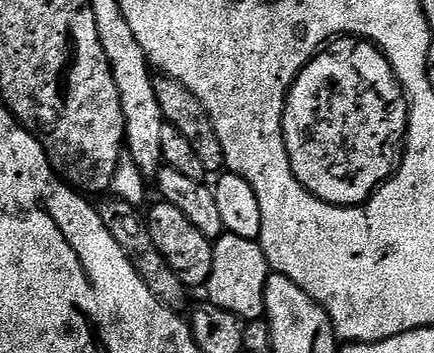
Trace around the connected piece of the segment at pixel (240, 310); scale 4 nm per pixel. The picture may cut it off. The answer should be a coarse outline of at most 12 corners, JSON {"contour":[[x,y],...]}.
{"contour":[[256,239],[213,241],[208,303],[243,321],[265,314],[271,275]]}

